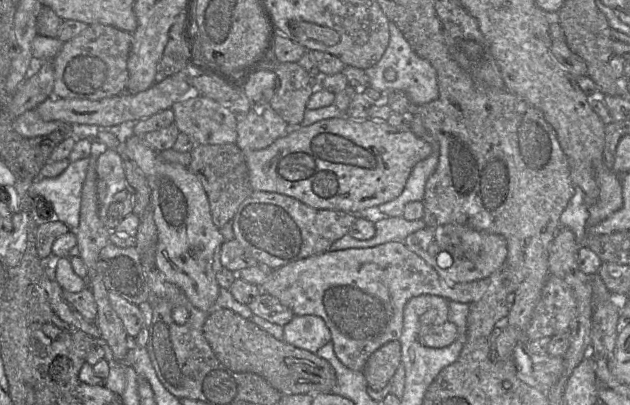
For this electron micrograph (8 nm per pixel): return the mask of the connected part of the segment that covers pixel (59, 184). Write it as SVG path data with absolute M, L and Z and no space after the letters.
M90 157L70 162L63 173L55 178L39 178L29 188L30 197L40 197L53 205L54 219L66 224L71 231L75 231L80 223L82 190L87 175Z

